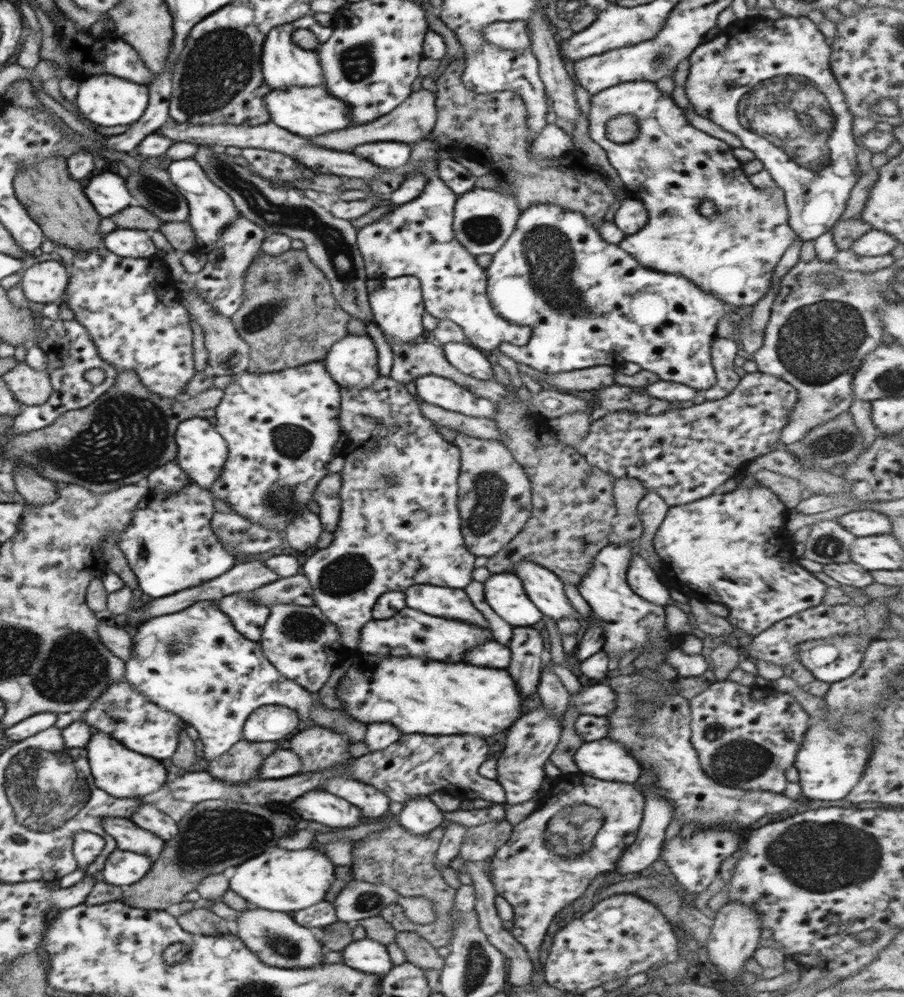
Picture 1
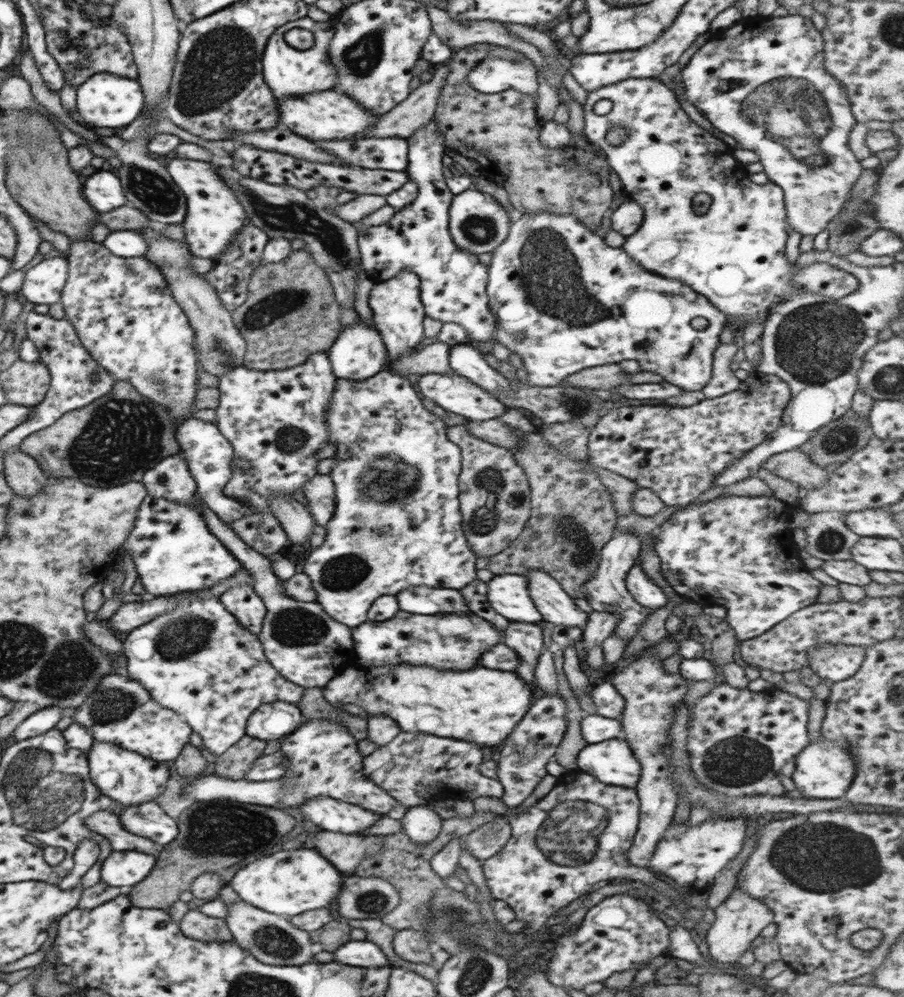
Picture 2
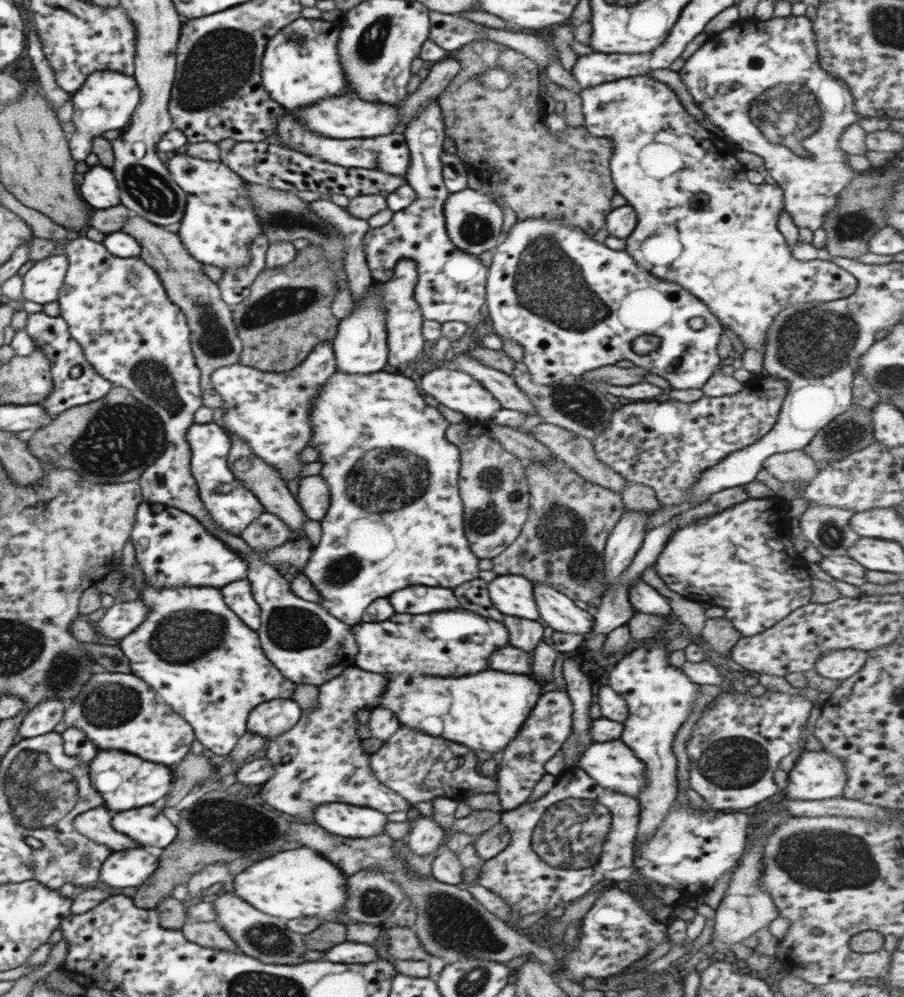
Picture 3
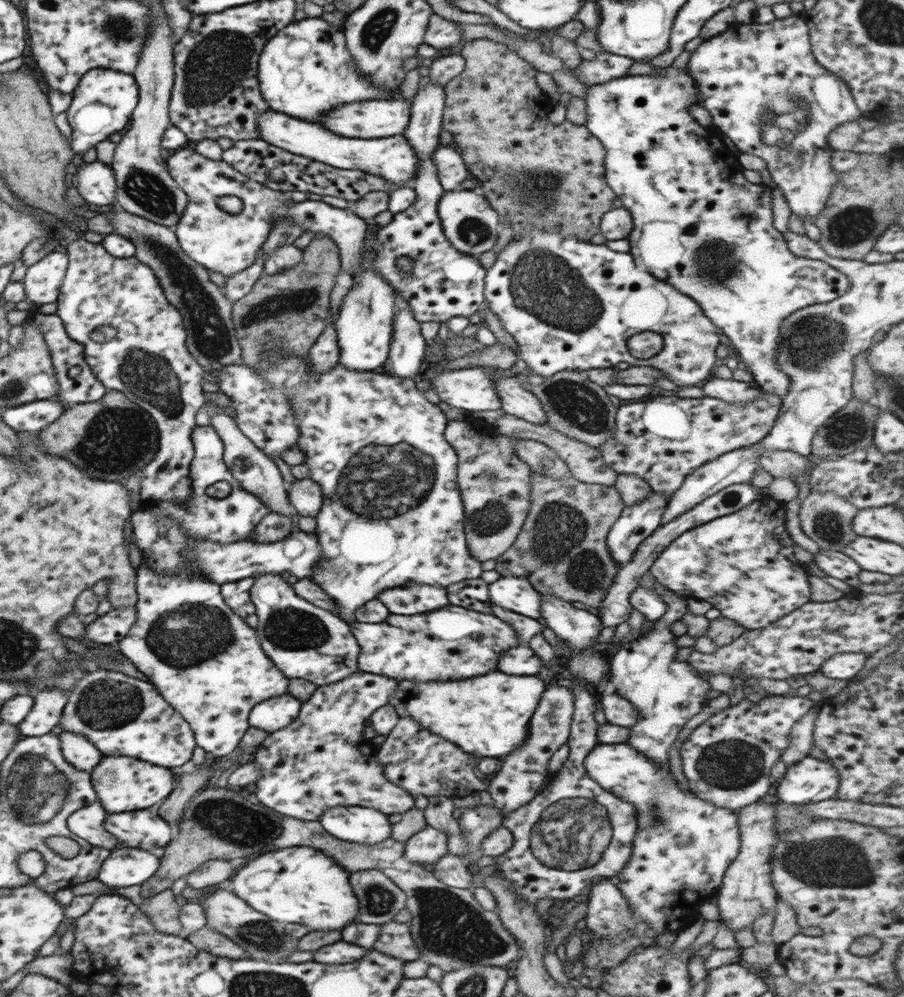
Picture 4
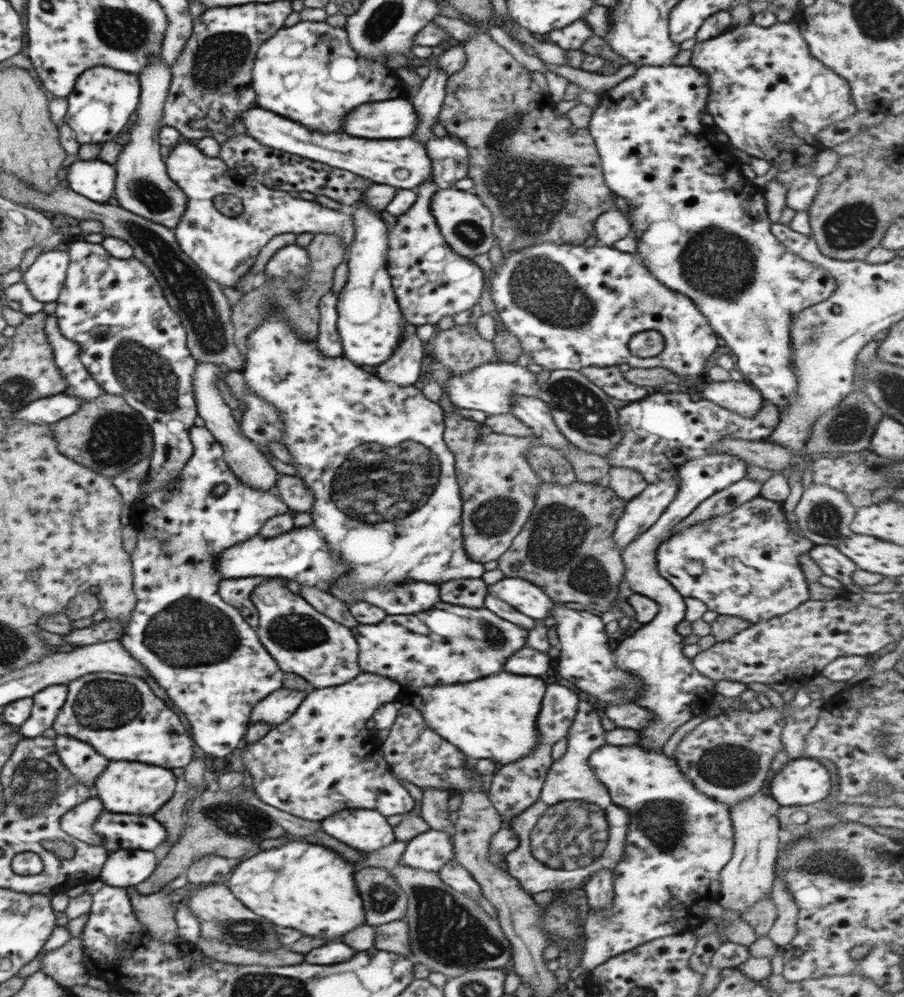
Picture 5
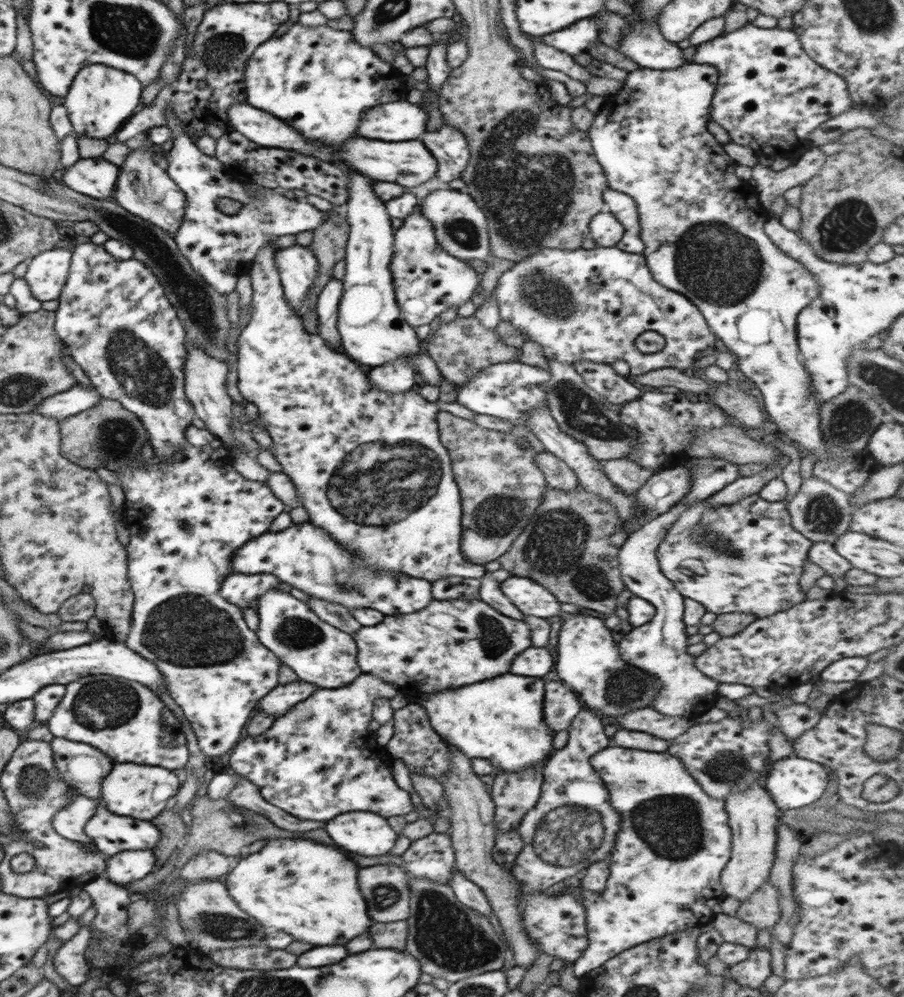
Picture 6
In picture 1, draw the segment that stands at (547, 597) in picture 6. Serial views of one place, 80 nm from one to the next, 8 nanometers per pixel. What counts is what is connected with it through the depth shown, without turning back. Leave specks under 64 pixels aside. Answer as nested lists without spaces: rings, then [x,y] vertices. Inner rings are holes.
[[[514,573],[491,574],[484,582],[486,600],[513,627],[538,627],[543,614],[528,598],[522,579]]]

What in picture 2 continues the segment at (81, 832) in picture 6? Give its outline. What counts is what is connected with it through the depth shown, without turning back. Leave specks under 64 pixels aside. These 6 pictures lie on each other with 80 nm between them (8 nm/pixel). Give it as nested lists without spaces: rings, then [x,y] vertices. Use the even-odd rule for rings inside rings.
[[[110,811],[93,812],[85,818],[85,827],[101,834],[110,841],[113,851],[134,851],[151,854],[156,850],[156,842],[128,832],[122,825],[119,815]]]

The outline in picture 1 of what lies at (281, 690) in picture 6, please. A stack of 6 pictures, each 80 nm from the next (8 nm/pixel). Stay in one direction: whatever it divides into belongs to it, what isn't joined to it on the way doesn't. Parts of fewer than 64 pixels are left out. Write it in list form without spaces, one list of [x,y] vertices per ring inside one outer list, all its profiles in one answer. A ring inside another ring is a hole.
[[[283,706],[259,707],[243,725],[242,736],[248,742],[271,742],[289,738],[301,722],[298,714]]]

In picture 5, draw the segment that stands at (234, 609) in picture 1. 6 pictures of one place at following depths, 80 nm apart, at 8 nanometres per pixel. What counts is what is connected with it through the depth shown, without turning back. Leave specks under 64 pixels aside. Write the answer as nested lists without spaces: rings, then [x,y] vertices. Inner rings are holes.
[[[255,576],[237,579],[222,579],[219,584],[219,595],[239,610],[244,620],[252,627],[259,625],[259,616],[251,599],[251,591],[271,580],[270,577]]]

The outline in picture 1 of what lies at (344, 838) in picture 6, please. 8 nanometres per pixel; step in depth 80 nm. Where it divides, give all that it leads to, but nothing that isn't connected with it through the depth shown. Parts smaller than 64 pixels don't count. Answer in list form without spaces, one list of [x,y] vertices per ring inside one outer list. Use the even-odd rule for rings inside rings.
[[[312,790],[304,793],[295,798],[290,806],[290,810],[304,820],[320,822],[339,830],[356,828],[362,822],[369,821],[363,818],[358,807],[326,791]]]

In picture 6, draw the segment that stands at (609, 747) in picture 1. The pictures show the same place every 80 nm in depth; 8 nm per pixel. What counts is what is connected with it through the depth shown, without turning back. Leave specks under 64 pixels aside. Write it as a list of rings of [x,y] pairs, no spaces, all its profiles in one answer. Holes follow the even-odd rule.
[[[604,748],[604,750],[600,750],[596,756],[592,756],[592,766],[594,766],[594,770],[596,770],[596,774],[598,774],[599,778],[604,782],[604,785],[606,786],[606,789],[609,790],[609,797],[610,802],[613,808],[619,812],[619,818],[621,818],[621,827],[618,829],[617,835],[616,835],[616,846],[614,846],[614,850],[610,852],[610,858],[609,858],[609,877],[606,881],[606,888],[605,891],[602,891],[601,893],[592,892],[591,890],[584,889],[582,886],[580,886],[580,890],[583,890],[583,905],[586,909],[587,914],[587,929],[588,929],[588,938],[589,943],[586,947],[586,950],[581,954],[580,958],[577,958],[573,964],[573,974],[576,976],[576,978],[580,978],[581,976],[584,976],[588,974],[590,971],[594,970],[594,968],[602,966],[607,960],[610,960],[613,956],[616,956],[617,954],[620,954],[621,952],[624,952],[626,949],[632,948],[634,945],[642,944],[645,942],[648,942],[649,940],[669,935],[673,932],[683,931],[689,928],[694,927],[702,927],[704,924],[713,921],[714,920],[714,905],[720,904],[726,897],[726,894],[724,892],[724,889],[721,885],[721,872],[724,870],[724,867],[726,866],[726,863],[728,860],[731,859],[731,846],[732,846],[732,835],[731,835],[731,828],[728,824],[729,816],[725,809],[725,800],[715,799],[714,797],[708,796],[706,792],[704,792],[704,789],[701,788],[700,784],[686,772],[684,769],[684,765],[678,758],[675,756],[670,756],[670,754],[658,754],[658,752],[644,752],[644,750],[630,750],[630,748]]]

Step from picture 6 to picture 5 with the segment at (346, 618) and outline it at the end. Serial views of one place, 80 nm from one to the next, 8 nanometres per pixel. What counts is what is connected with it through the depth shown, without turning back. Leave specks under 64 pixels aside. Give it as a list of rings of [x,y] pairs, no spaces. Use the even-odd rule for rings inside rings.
[[[302,586],[300,592],[302,598],[311,604],[318,612],[325,614],[338,624],[343,624],[346,628],[354,628],[359,622],[351,615],[349,606],[338,597],[326,593],[313,586]]]

